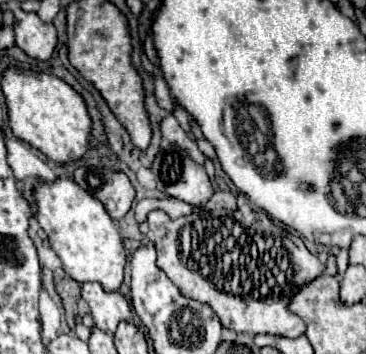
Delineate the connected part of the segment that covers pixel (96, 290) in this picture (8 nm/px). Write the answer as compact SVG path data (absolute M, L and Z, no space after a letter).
M85 282L81 298L89 304L91 316L97 328L113 334L121 320L133 318L133 308L121 292L105 292L97 282Z

